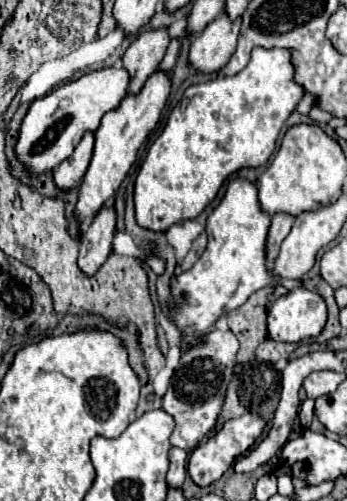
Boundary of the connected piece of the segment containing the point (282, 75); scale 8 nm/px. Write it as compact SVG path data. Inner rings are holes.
M256 47L252 59L240 73L232 77L216 77L206 83L190 85L180 103L172 109L162 135L152 143L138 171L134 187L134 205L138 225L152 231L168 231L174 223L198 217L204 207L218 195L228 175L242 167L260 167L274 153L278 133L290 113L304 97L304 87L294 81L294 65L290 49Z

